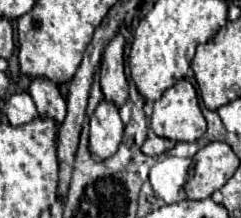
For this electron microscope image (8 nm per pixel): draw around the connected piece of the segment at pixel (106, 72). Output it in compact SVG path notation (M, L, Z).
M122 31L108 43L100 71L102 95L118 109L128 101L128 81L124 75L124 37Z

